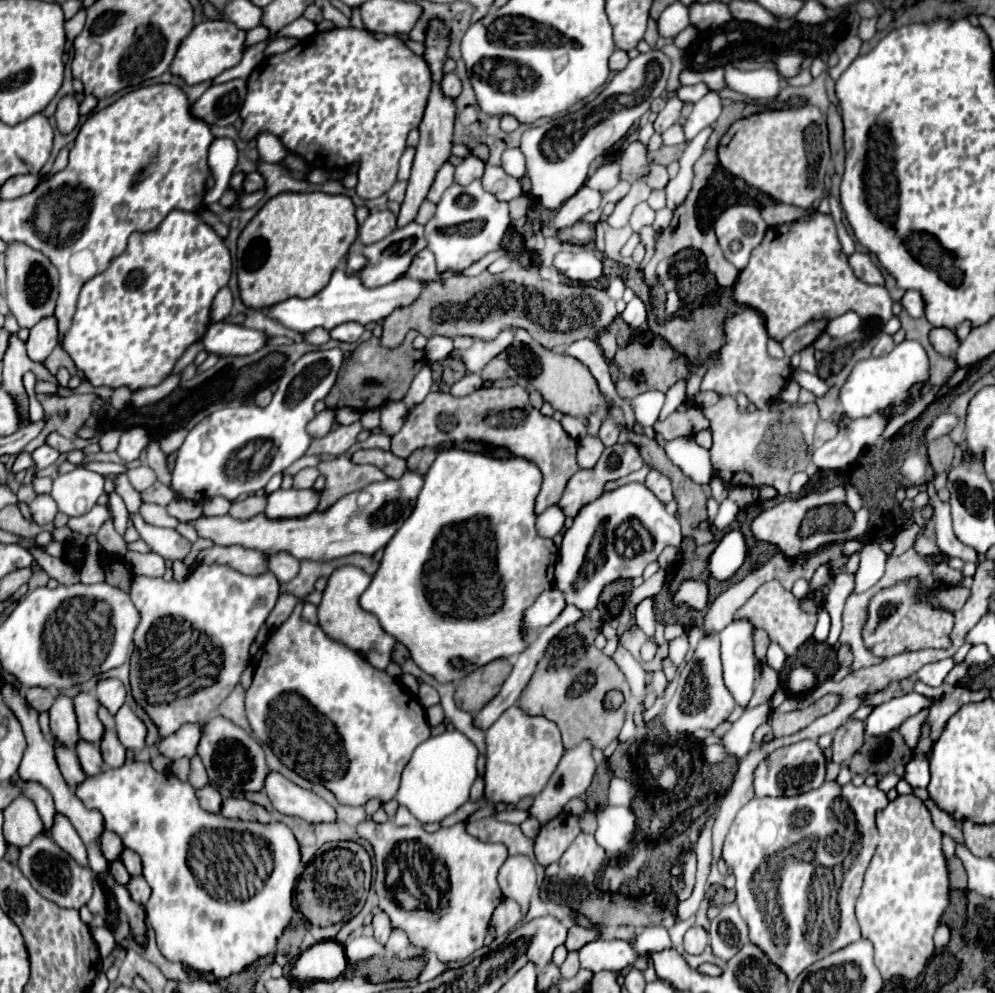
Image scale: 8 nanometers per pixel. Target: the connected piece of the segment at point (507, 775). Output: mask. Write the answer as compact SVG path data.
M512 705L486 731L486 799L516 805L522 797L536 797L552 777L564 755L558 727L544 717L528 717Z

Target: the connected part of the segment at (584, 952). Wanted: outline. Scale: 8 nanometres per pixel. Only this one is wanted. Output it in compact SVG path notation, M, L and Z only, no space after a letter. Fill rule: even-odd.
M594 939L582 945L578 955L580 955L580 967L592 973L604 969L620 973L626 965L632 965L636 959L640 959L636 947L620 939Z

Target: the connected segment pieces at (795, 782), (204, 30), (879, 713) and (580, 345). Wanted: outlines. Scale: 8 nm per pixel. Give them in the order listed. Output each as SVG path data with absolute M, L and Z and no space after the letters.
M800 741L788 747L782 747L774 751L760 767L756 769L756 779L754 779L754 789L756 797L794 797L808 793L812 789L818 789L824 783L824 755L822 749L816 745L816 741Z
M228 19L204 21L204 23L196 25L192 29L192 33L184 39L184 43L180 45L180 51L176 53L176 59L172 61L170 71L174 75L180 75L188 85L212 81L222 71L238 65L244 51L246 51L246 31L244 29L238 29Z
M910 693L882 703L874 707L868 719L864 721L866 735L884 735L892 729L898 729L904 719L916 715L922 707L930 707L930 703L932 701L920 693Z
M580 339L580 341L572 343L564 353L578 359L580 363L584 363L590 369L592 377L598 381L600 393L606 399L612 399L614 403L620 401L620 397L616 393L616 387L614 387L614 381L610 379L608 359L604 357L604 351L602 351L602 347L596 339Z

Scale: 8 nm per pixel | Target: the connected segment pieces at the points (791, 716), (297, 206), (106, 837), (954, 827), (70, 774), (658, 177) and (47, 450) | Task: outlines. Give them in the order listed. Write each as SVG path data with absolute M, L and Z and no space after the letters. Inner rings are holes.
M824 695L822 699L814 701L812 705L804 707L804 709L796 709L790 713L780 713L780 711L772 711L770 715L770 725L774 729L776 737L782 735L792 735L804 727L808 727L814 719L826 715L828 711L832 711L836 707L838 699L836 695Z
M282 193L272 197L258 215L244 227L238 239L238 285L240 297L250 309L264 309L290 297L312 297L328 285L332 271L342 263L356 241L358 223L354 205L346 195L326 193Z
M102 831L102 835L100 835L100 849L102 849L102 855L108 861L112 861L112 859L120 857L120 851L124 849L124 845L120 843L118 835L112 835L112 831Z
M924 801L924 804L930 811L932 819L934 819L934 825L936 825L938 831L942 831L944 835L952 837L956 843L964 843L962 841L962 827L950 815L944 815L944 811L940 811L932 801ZM931 804L933 804L932 810L930 807Z
M52 741L52 745L54 745L54 753L56 753L56 763L58 763L66 783L70 787L76 787L76 783L84 781L84 777L86 777L78 759L76 759L76 753L70 747L62 745L60 741Z
M650 165L642 179L644 179L646 185L650 185L652 189L662 189L662 187L666 187L666 183L668 183L666 167L662 167L662 165Z
M42 445L42 447L34 449L34 451L32 451L34 471L40 471L40 469L44 469L44 467L52 465L52 463L56 461L56 457L58 457L58 455L60 455L60 453L58 453L58 451L54 451L54 449L52 449L52 447L48 447L48 445Z

